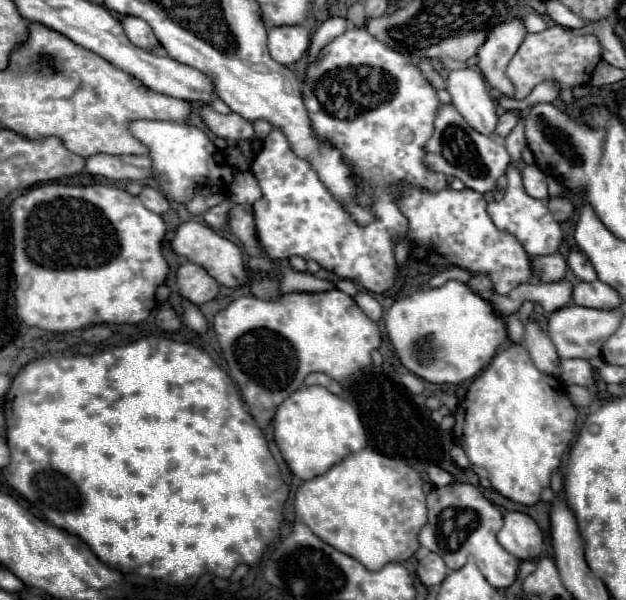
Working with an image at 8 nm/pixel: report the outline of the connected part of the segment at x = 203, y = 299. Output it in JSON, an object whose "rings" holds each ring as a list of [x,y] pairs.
{"rings":[[[184,261],[178,267],[176,275],[178,275],[178,281],[176,281],[178,283],[178,293],[194,305],[204,305],[204,303],[212,301],[220,291],[220,285],[216,283],[216,279],[212,279],[196,263]]]}

